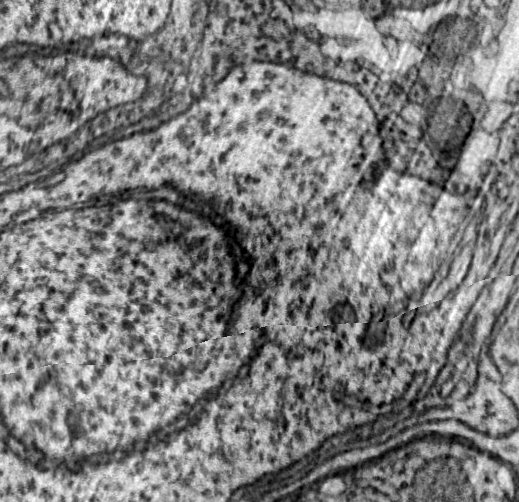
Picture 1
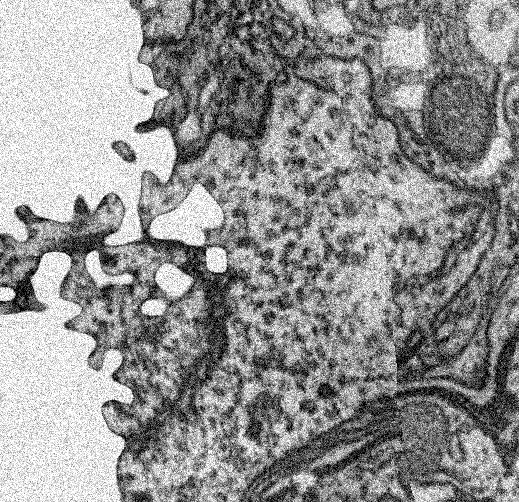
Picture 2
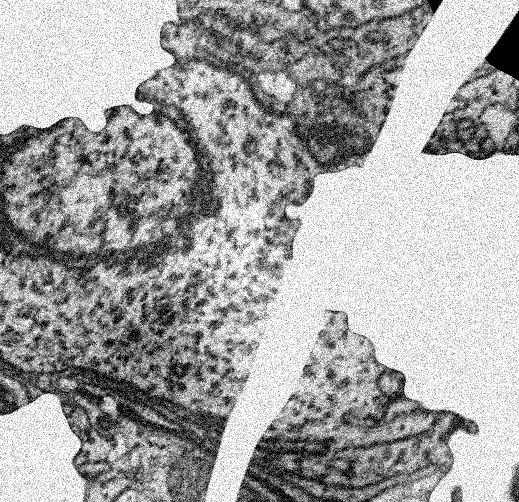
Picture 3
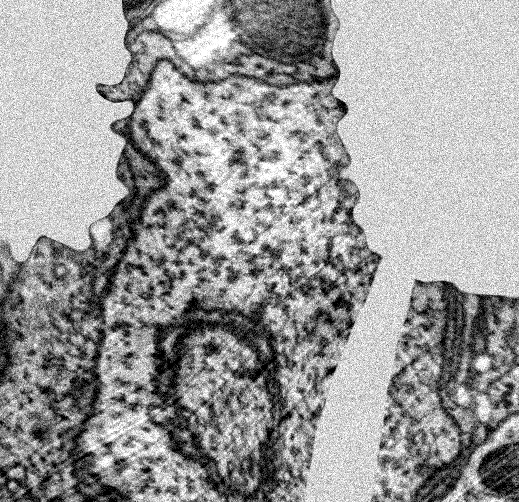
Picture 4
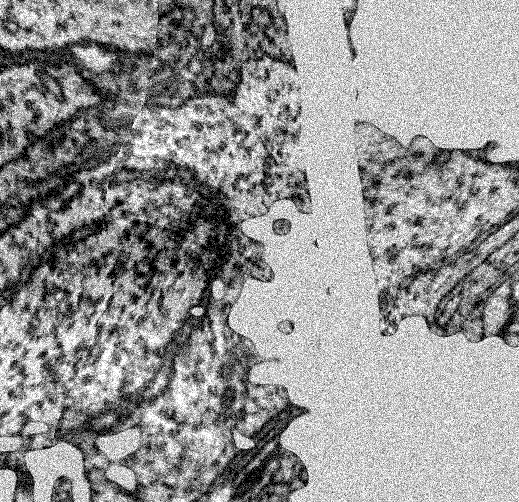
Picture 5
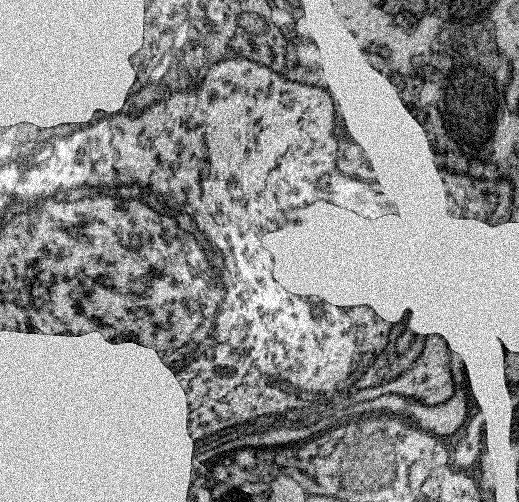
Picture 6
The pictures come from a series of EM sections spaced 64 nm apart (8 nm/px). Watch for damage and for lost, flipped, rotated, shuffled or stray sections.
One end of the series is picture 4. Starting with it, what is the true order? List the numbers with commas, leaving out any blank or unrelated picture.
4, 3, 2, 5, 6, 1

